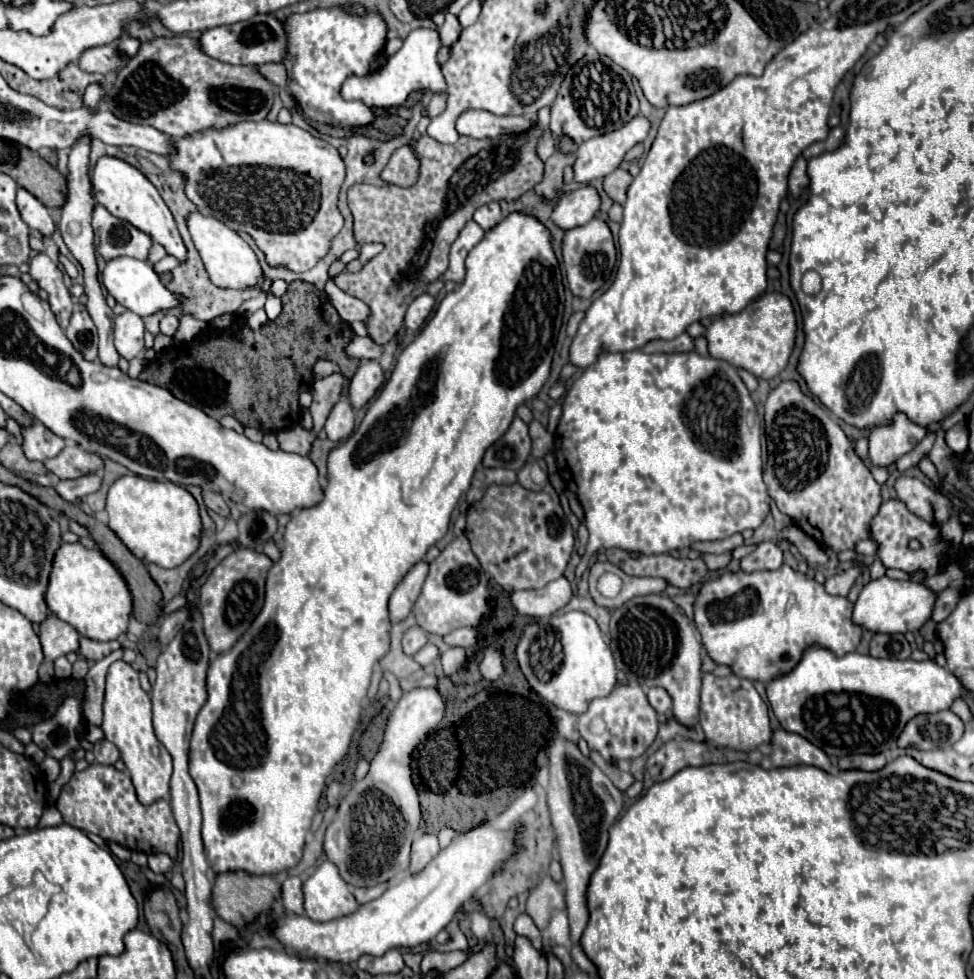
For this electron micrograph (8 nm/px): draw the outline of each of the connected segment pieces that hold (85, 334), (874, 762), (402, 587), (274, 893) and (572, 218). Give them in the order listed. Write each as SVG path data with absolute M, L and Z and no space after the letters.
M74 312L70 318L70 326L66 328L66 336L72 342L72 346L86 358L96 360L96 326L92 324L92 318L88 312Z
M844 756L840 758L840 770L864 770L864 772L874 772L886 766L884 756Z
M418 562L404 576L404 580L396 586L396 590L392 592L390 602L388 602L388 612L390 612L392 624L406 620L406 616L410 614L410 610L412 610L412 606L414 606L420 590L422 590L426 574L428 574L428 564L426 562Z
M244 870L236 872L222 872L212 878L212 908L220 918L234 926L244 926L254 920L260 912L266 912L274 898L280 896L280 884L272 876L256 876L246 874Z
M580 186L578 190L564 194L558 200L550 220L562 230L570 230L590 222L598 208L600 208L598 192L592 186Z

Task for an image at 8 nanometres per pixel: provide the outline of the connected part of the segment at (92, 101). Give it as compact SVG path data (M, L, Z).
M98 84L88 86L88 88L86 88L86 92L84 92L84 106L88 106L88 108L96 110L96 108L100 106L100 102L102 102L102 98L104 98L104 94L106 94L106 92L108 92L108 90L106 90L106 88L100 88Z

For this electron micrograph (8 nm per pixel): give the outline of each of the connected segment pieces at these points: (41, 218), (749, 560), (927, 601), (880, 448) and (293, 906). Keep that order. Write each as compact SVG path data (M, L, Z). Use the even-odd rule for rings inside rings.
M22 186L16 188L16 206L18 206L18 212L20 212L22 220L32 230L40 230L44 236L52 236L54 220L52 220L48 208L34 194L30 194Z
M762 542L758 548L740 560L742 572L758 572L758 570L776 570L782 566L782 550L774 542Z
M888 576L872 580L860 592L854 604L854 622L872 632L914 632L920 630L932 616L938 594L924 584L910 580L892 580Z
M902 412L894 416L892 424L874 428L868 436L870 442L870 462L872 466L886 468L894 464L900 456L916 448L916 444L926 436L926 428L912 424Z
M288 876L282 882L282 902L286 912L304 912L302 906L302 880L298 876Z

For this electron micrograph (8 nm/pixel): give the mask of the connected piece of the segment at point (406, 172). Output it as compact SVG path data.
M410 146L396 148L382 172L382 180L398 186L408 186L416 182L416 176L418 176L418 160L410 150Z

